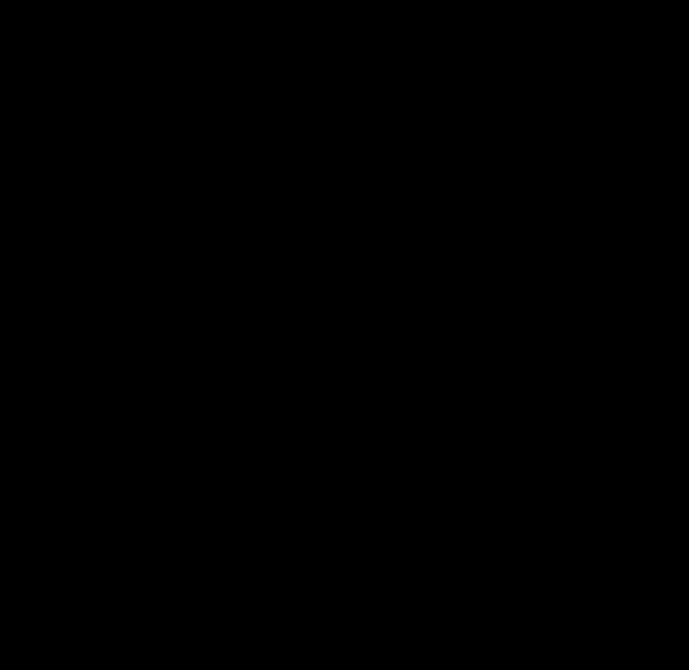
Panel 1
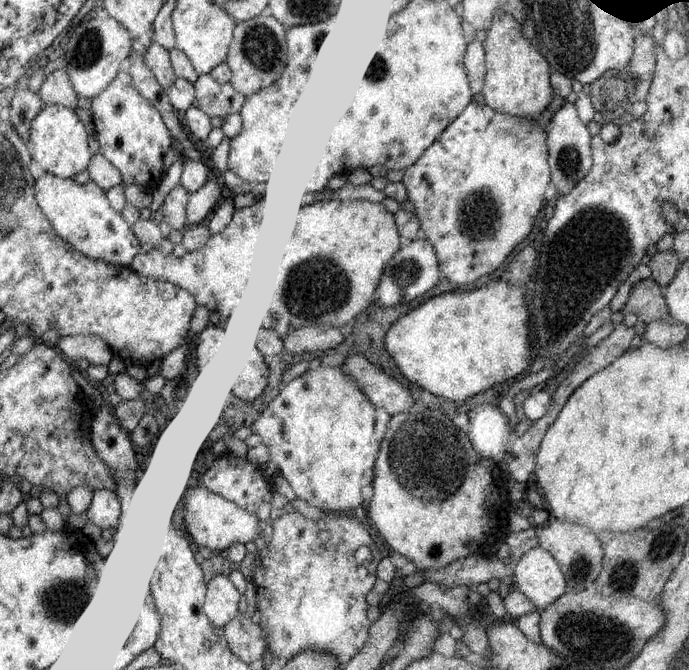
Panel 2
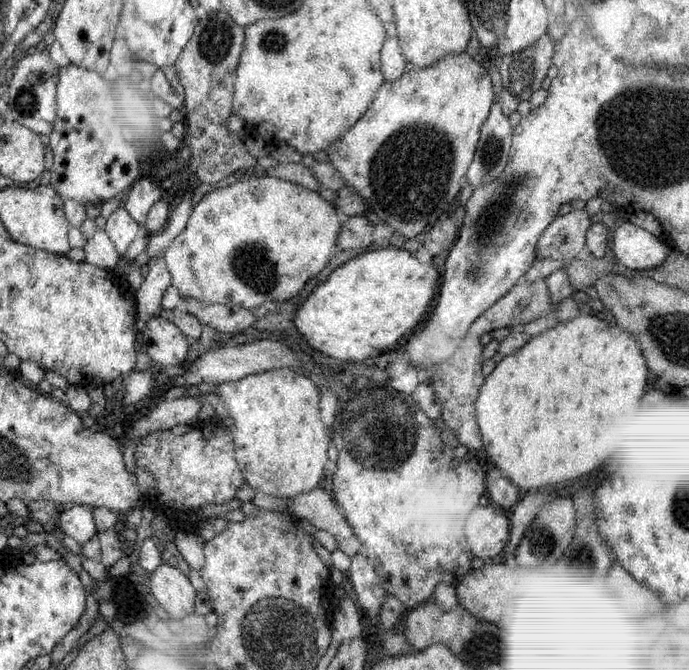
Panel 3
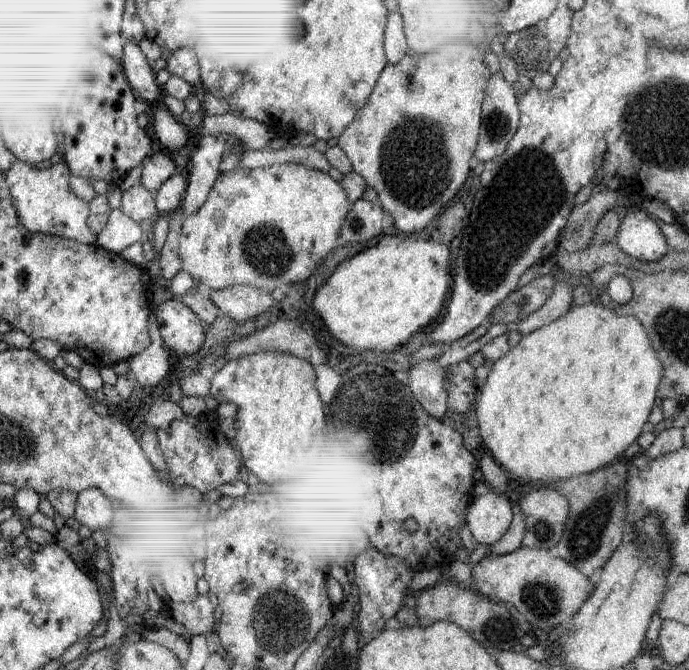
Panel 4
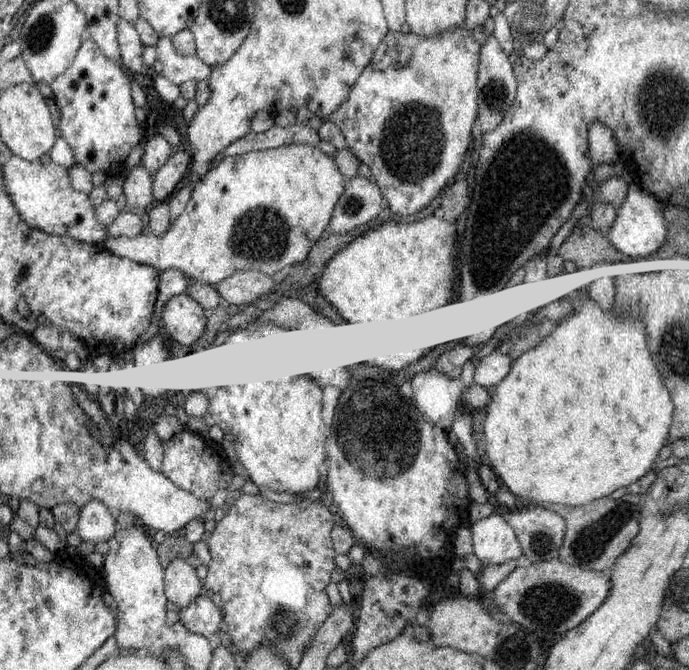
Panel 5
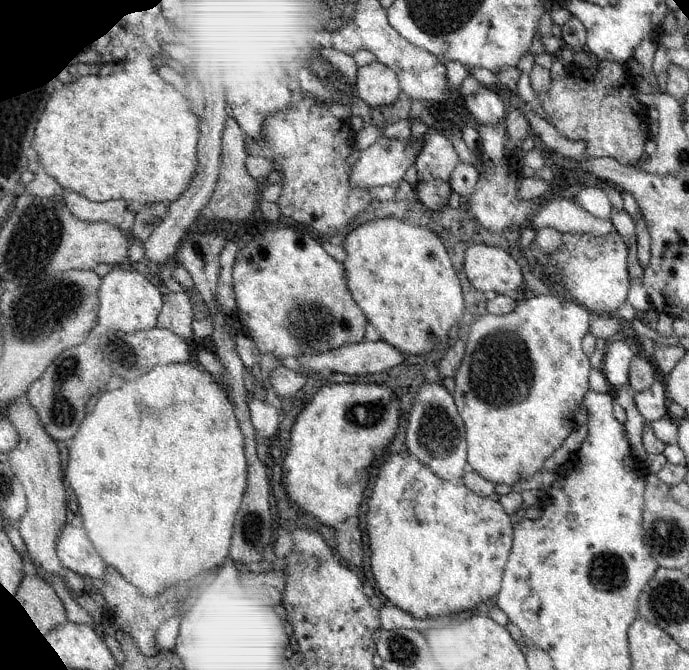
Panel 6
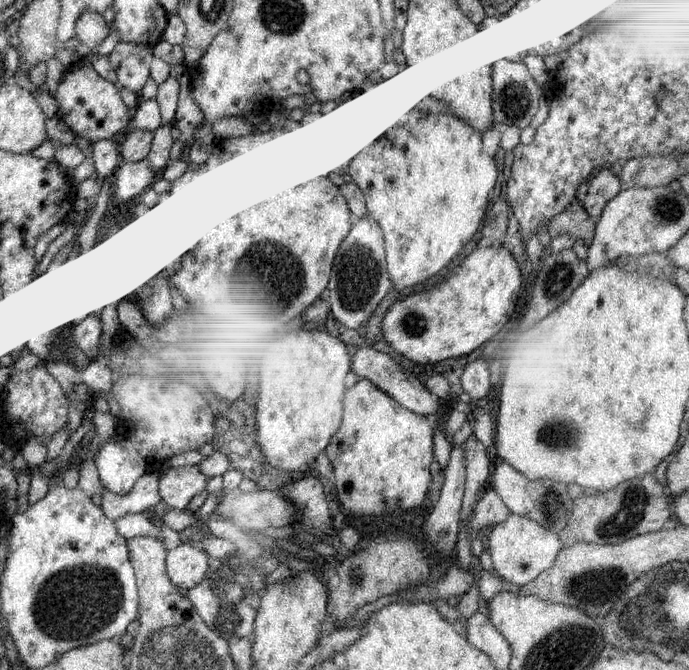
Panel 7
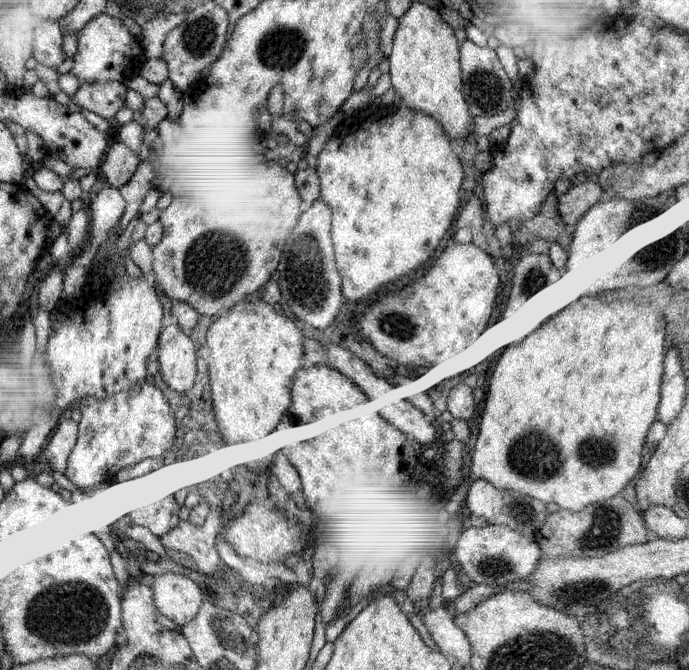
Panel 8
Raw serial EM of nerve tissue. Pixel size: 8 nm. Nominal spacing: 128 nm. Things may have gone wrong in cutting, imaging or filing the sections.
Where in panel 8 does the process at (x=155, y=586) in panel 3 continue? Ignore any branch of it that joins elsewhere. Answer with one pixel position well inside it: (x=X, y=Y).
(x=177, y=597)

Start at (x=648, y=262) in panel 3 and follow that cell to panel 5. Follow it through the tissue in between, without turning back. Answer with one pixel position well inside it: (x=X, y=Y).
(x=640, y=229)

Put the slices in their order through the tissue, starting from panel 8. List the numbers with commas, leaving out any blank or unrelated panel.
8, 7, 6, 2, 5, 4, 3

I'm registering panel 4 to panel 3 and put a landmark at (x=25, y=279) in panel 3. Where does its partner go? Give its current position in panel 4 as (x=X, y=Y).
(x=38, y=265)

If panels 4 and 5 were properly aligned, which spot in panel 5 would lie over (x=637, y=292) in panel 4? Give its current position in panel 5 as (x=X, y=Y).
(x=638, y=300)

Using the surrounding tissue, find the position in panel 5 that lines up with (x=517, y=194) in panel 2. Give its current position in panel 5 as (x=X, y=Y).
(x=448, y=122)

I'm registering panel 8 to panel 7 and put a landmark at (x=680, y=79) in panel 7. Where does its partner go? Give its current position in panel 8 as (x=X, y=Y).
(x=650, y=85)

